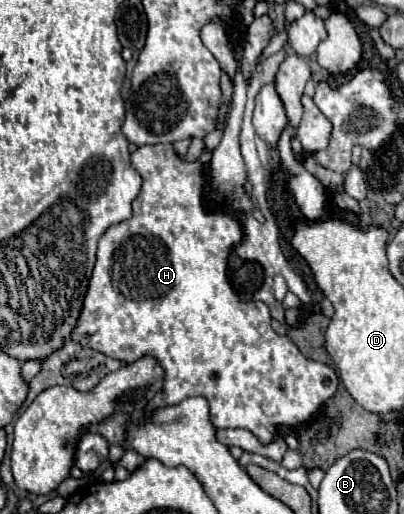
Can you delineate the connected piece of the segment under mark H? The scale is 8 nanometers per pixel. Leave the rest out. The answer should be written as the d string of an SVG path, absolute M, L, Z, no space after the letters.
M171 144L139 146L131 154L131 164L143 178L141 194L133 202L133 216L129 220L123 220L123 222L111 226L99 238L97 262L95 262L95 268L93 268L93 274L91 274L91 280L89 280L87 296L83 300L83 312L79 314L79 320L77 320L75 328L71 330L71 340L75 340L77 344L83 344L83 346L89 346L89 348L93 348L97 352L103 352L105 356L111 356L111 358L115 358L119 362L125 362L125 364L133 364L135 360L139 360L143 356L155 356L155 360L159 360L159 364L161 364L161 368L165 372L165 378L163 378L161 392L157 392L149 400L149 404L145 406L145 412L153 412L155 408L165 408L165 406L179 404L179 402L183 402L185 398L191 398L191 396L203 396L209 402L209 418L211 418L211 424L215 428L245 428L245 430L251 430L261 444L269 444L279 434L281 428L293 428L293 426L305 422L307 418L311 418L319 410L319 406L335 394L339 378L327 364L305 358L301 354L301 350L287 336L279 336L271 328L271 314L269 314L269 308L265 306L265 303L261 301L241 302L235 296L235 292L233 292L233 288L231 288L231 284L227 280L227 256L229 256L229 250L235 244L239 244L239 240L243 238L243 230L241 230L239 218L231 210L227 210L227 212L209 210L205 206L203 194L205 194L207 180L205 180L203 166L199 162L191 162L191 164L183 162L175 154Z

